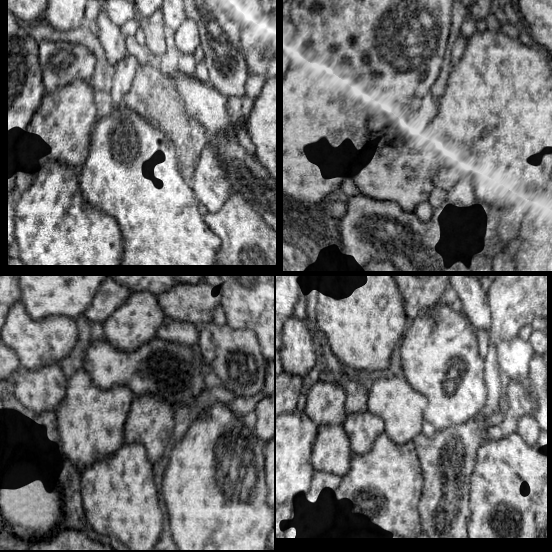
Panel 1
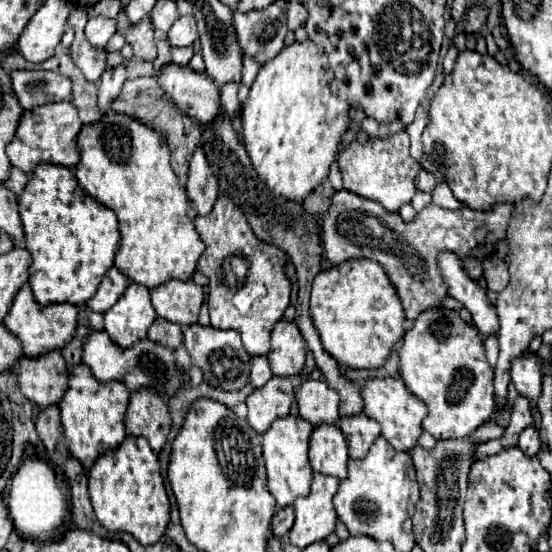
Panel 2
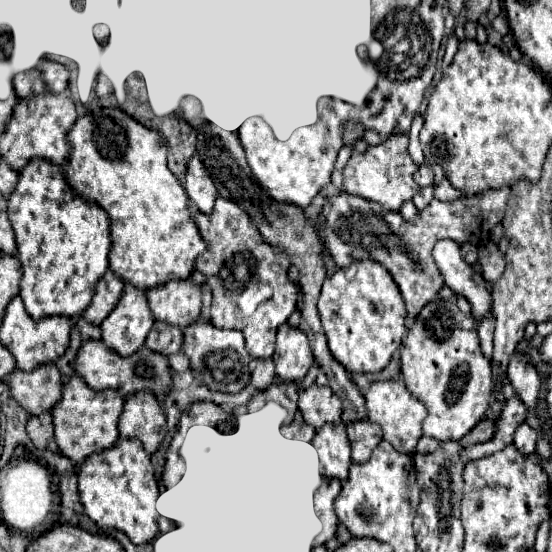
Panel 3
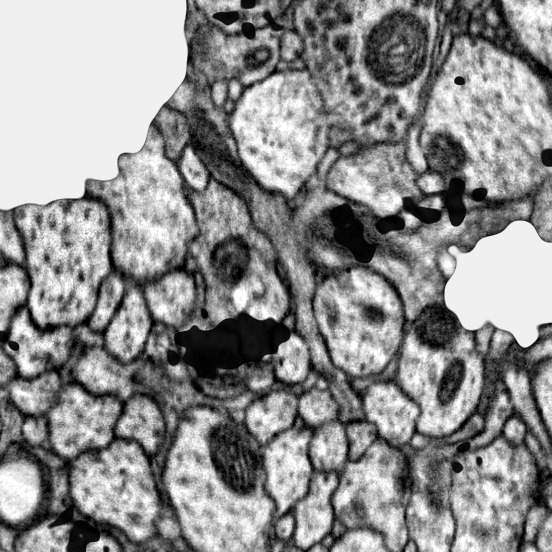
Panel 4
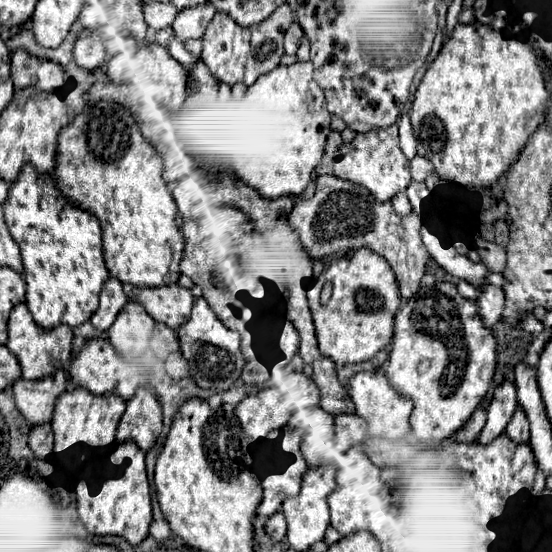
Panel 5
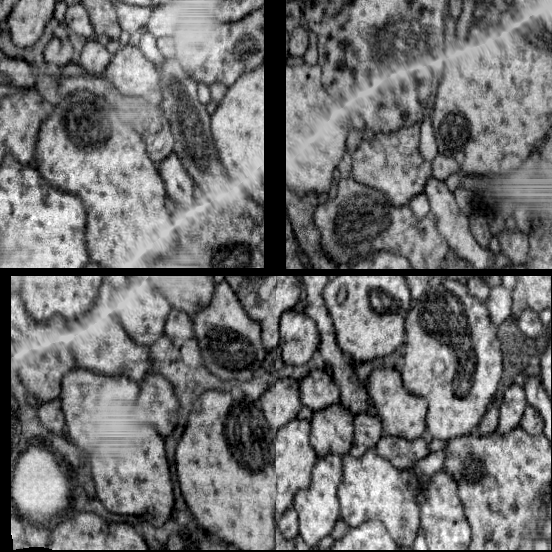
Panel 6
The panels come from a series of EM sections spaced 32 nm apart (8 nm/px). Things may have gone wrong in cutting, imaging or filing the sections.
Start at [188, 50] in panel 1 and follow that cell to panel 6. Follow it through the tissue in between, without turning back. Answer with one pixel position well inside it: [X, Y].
[164, 21]

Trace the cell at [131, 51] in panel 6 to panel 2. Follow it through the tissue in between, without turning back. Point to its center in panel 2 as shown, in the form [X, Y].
[197, 94]

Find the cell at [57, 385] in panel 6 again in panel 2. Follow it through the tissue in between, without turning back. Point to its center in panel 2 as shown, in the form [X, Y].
[45, 382]

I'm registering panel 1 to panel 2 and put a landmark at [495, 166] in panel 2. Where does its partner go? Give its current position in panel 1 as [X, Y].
[503, 147]

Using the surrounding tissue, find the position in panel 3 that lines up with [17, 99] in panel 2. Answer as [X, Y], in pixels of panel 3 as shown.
[16, 88]

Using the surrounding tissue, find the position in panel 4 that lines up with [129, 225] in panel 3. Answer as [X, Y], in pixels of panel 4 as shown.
[130, 216]

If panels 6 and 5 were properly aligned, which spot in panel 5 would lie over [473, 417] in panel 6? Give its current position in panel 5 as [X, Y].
[459, 418]

